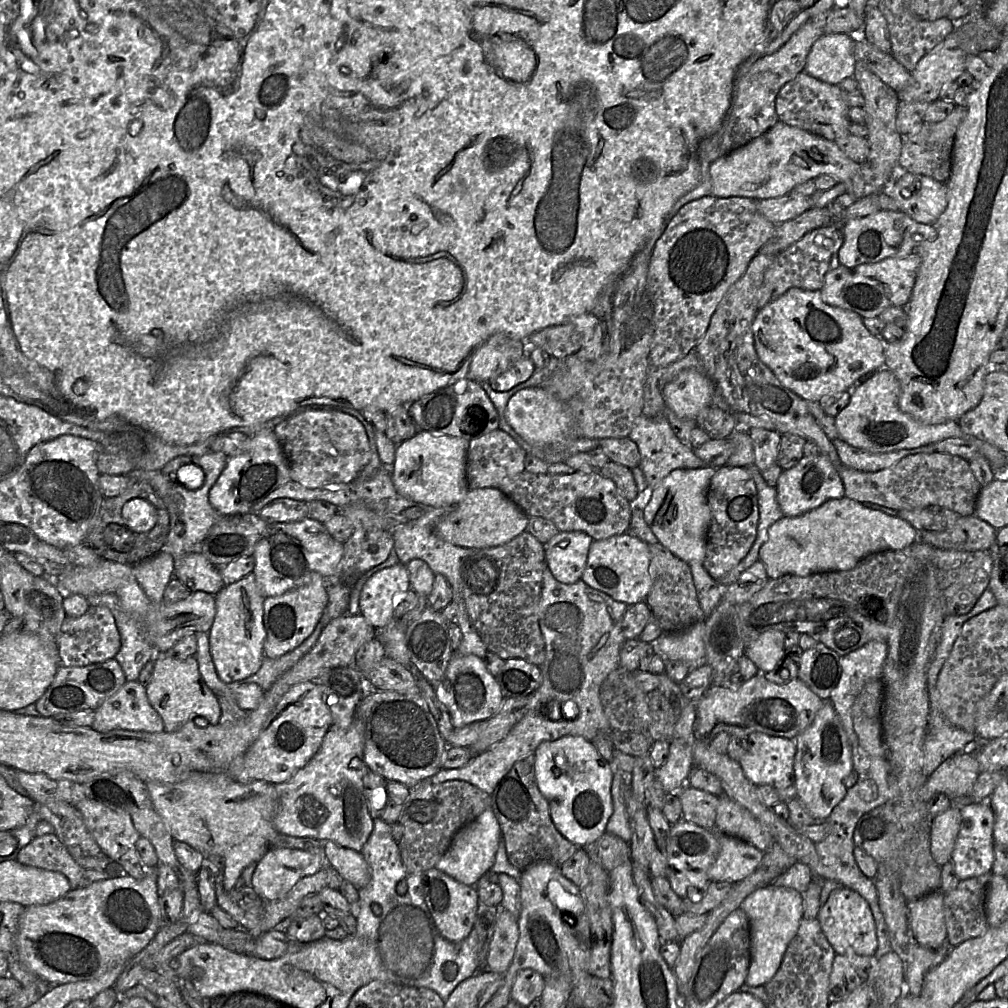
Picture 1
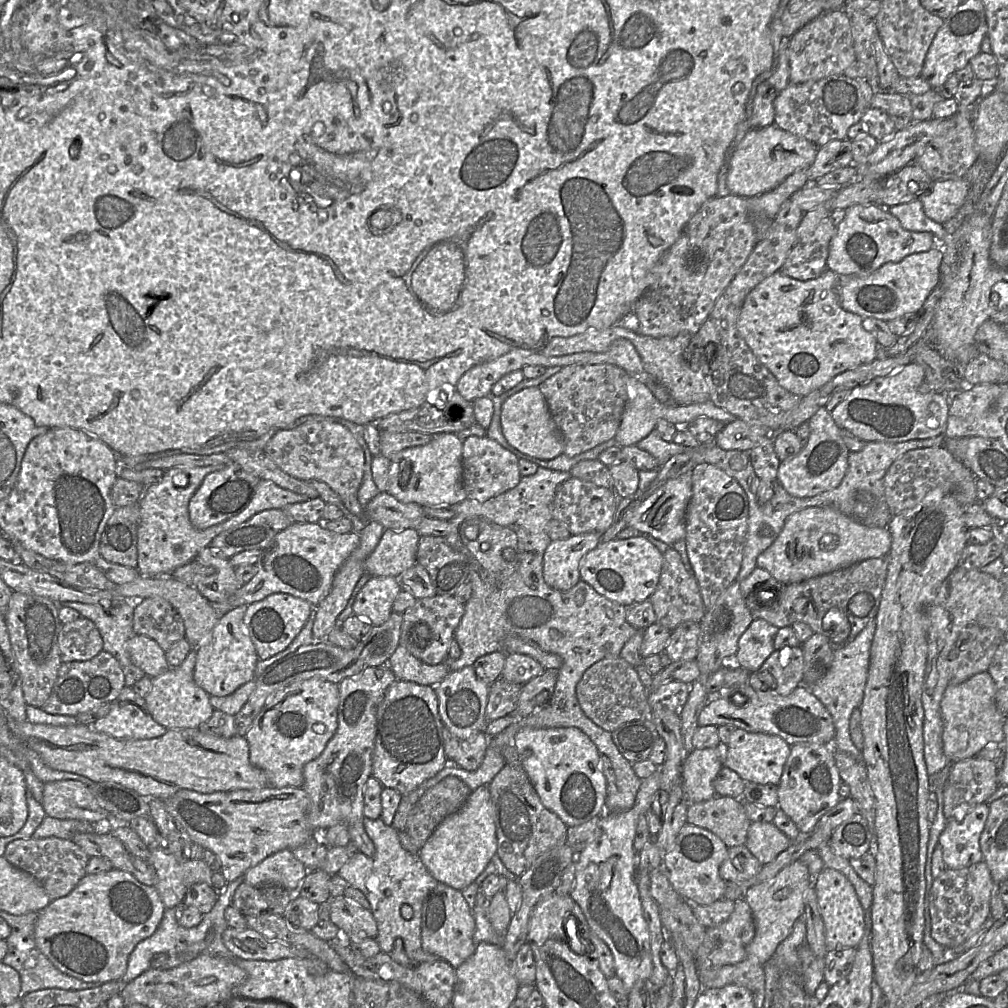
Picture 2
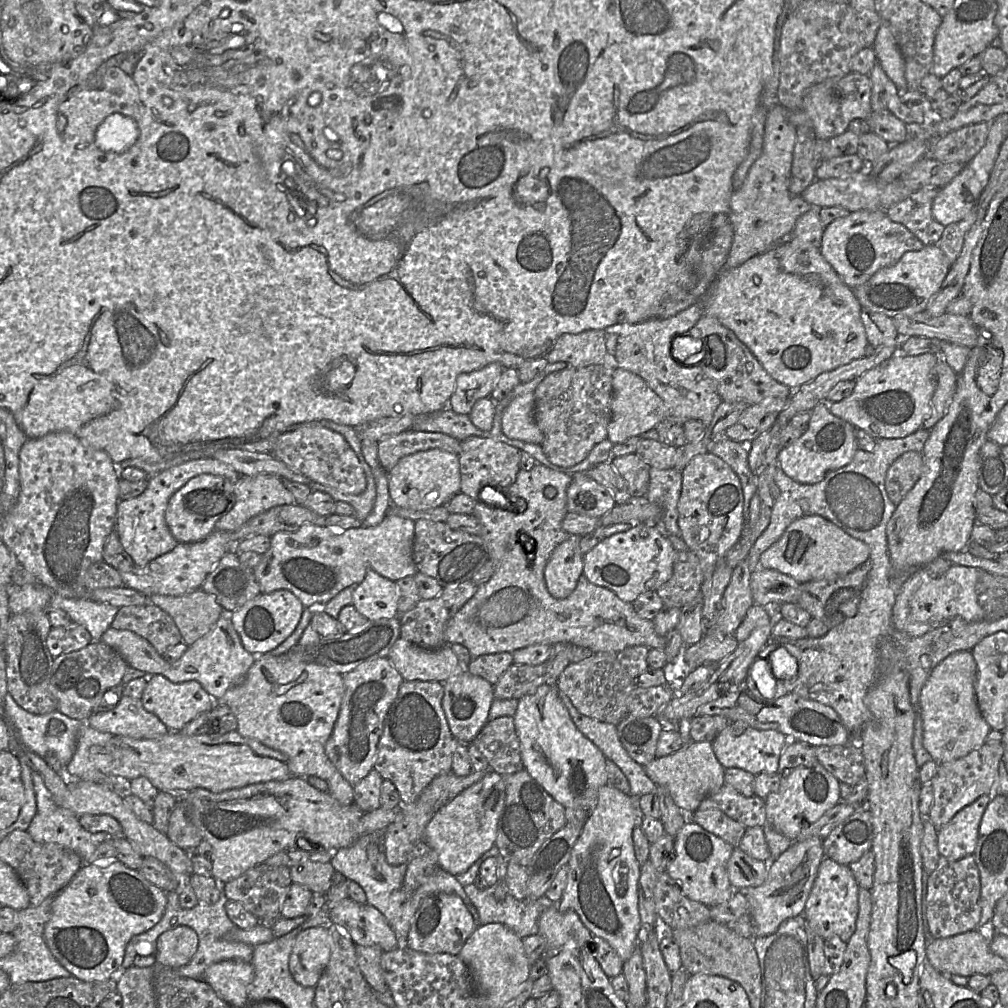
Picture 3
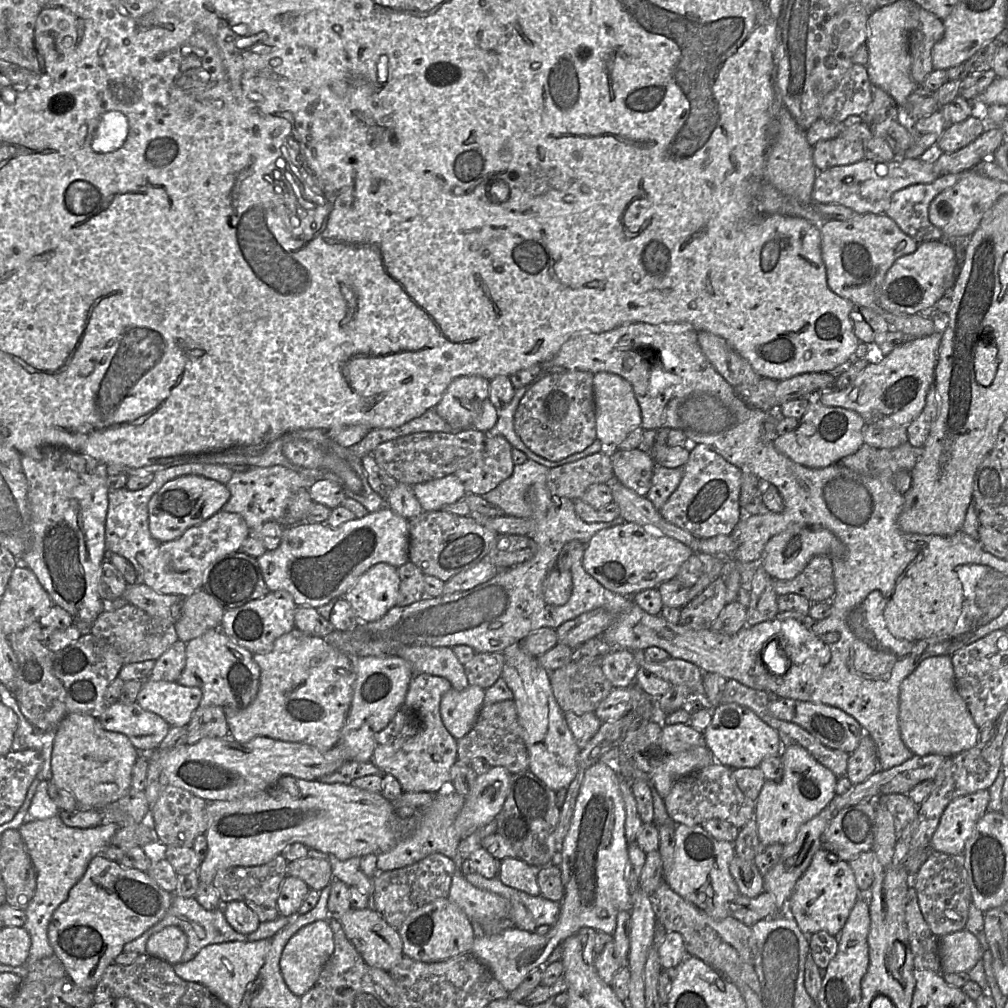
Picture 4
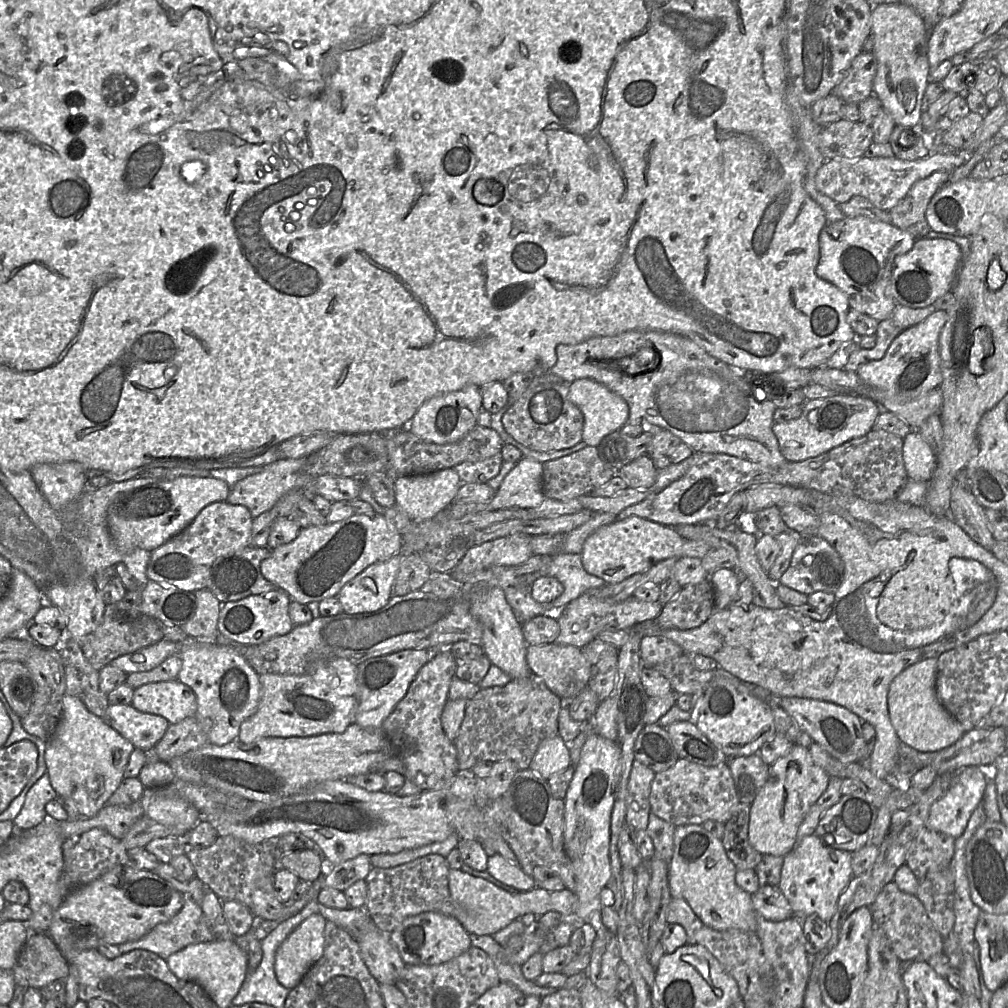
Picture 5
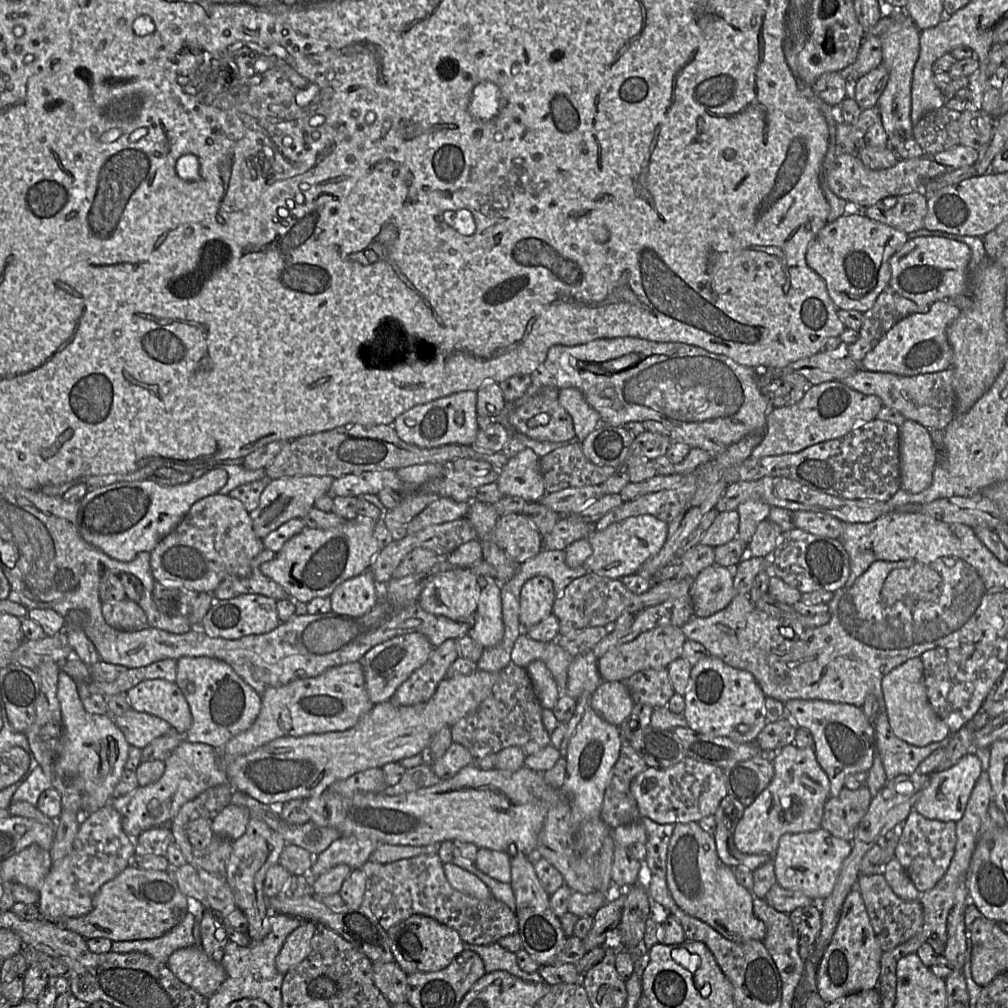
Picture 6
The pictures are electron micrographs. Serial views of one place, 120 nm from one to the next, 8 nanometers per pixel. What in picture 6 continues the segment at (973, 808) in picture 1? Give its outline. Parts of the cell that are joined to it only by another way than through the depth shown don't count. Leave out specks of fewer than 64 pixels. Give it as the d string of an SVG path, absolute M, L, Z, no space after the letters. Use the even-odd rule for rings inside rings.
M972 753L964 755L957 764L949 769L935 771L929 775L913 810L928 819L957 823L964 815L967 803L981 772L980 760Z

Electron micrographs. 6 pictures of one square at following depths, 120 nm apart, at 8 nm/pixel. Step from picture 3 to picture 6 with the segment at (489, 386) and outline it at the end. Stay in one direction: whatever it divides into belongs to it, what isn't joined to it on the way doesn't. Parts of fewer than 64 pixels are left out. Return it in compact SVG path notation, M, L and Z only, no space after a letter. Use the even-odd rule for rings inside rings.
M462 391L420 404L400 414L392 427L405 443L419 448L435 448L446 444L471 445L479 431L477 426L477 392Z

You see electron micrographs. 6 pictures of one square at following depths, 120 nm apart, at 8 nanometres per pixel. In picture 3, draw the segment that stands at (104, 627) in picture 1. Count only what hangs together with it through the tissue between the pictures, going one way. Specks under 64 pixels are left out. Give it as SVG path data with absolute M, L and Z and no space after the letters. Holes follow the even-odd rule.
M72 621L65 626L52 627L46 639L49 652L54 658L80 650L91 642L92 637L89 631Z

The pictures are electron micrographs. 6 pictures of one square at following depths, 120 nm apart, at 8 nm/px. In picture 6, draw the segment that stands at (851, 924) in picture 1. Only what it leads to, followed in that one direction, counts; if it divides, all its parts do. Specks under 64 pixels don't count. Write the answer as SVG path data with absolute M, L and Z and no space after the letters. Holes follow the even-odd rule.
M823 828L814 831L786 833L779 839L773 855L776 882L787 890L803 892L814 902L820 902L832 892L844 860L851 852L851 843Z

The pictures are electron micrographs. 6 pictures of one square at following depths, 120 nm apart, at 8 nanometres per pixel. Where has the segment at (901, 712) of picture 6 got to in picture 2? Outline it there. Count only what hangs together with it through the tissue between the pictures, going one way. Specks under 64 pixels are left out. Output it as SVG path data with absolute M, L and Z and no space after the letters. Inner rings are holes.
M978 673L960 684L950 684L941 700L943 751L951 763L977 755L986 746L1004 741L1005 718L996 706L996 686L991 675Z

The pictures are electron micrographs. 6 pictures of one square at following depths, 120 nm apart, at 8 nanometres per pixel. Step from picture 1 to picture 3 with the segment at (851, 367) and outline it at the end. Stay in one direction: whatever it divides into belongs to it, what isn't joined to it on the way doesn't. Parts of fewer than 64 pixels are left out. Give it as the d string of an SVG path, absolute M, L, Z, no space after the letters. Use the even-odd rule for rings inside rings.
M789 237L765 252L751 257L736 268L722 270L698 303L702 306L705 315L716 318L721 324L733 331L737 338L752 352L765 371L774 380L791 389L791 395L792 391L813 380L819 374L864 357L865 348L868 345L860 316L861 306L852 289L842 281L832 266L823 258L819 248L799 248L798 245L793 244Z

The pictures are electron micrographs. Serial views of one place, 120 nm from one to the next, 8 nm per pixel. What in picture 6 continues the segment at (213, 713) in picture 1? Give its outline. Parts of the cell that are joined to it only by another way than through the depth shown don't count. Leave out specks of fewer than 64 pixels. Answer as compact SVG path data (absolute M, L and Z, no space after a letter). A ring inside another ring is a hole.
M163 679L144 680L126 692L130 708L157 716L179 734L185 734L192 715L182 691L175 682Z

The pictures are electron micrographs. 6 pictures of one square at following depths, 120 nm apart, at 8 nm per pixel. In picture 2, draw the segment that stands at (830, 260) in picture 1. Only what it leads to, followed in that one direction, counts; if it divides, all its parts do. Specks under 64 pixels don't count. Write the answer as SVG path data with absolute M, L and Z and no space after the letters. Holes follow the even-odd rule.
M824 206L804 213L796 241L779 271L801 281L818 278L828 268L829 245L836 231Z

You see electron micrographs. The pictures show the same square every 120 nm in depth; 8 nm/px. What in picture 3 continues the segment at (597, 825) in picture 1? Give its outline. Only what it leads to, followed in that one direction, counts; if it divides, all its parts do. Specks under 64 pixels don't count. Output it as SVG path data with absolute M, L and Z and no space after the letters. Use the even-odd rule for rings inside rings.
M543 684L534 694L518 700L514 718L524 769L563 807L590 808L595 806L600 787L607 784L604 754L576 727L559 696L555 685Z

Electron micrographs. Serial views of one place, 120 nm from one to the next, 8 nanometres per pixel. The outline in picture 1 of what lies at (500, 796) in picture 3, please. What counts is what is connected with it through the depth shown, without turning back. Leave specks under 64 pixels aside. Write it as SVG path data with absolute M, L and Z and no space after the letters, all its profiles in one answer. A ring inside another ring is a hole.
M490 807L454 835L435 868L462 884L474 887L478 880L491 870L500 838L500 826Z

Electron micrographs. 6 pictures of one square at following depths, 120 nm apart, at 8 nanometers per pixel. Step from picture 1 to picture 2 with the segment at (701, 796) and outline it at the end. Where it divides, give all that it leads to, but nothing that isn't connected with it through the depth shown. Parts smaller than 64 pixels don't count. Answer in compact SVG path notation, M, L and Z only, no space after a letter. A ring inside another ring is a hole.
M715 796L706 801L690 803L687 823L709 830L730 848L745 844L752 822L739 799Z

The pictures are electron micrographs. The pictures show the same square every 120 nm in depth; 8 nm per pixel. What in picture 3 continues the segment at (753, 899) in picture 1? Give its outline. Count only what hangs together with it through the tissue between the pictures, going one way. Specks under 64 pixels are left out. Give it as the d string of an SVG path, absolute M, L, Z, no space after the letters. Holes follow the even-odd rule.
M819 837L795 840L774 862L768 863L769 874L762 885L740 890L747 896L750 905L755 936L771 935L785 920L803 914L818 869L824 858L823 840Z

